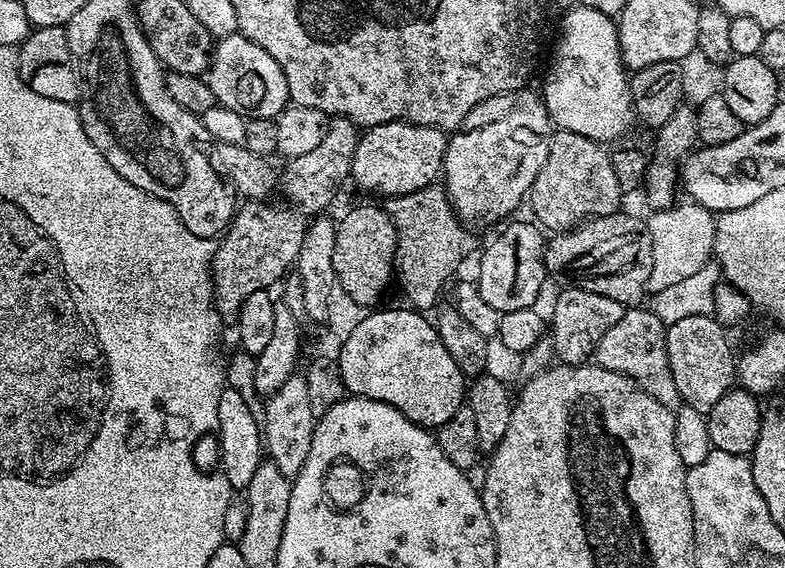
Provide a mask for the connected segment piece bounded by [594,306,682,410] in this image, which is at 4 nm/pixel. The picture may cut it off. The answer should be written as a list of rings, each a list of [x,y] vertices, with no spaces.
[[[644,306],[629,307],[602,334],[594,353],[597,365],[611,372],[620,372],[624,376],[636,381],[650,398],[658,398],[662,406],[673,410],[681,407],[682,401],[678,394],[678,386],[674,386],[674,374],[670,374],[670,358],[666,354],[666,326],[653,314],[651,307]]]

